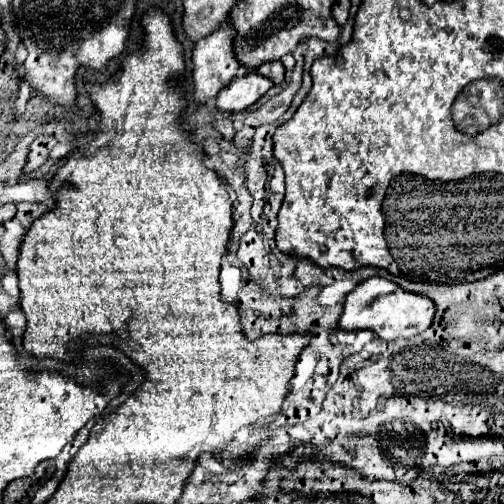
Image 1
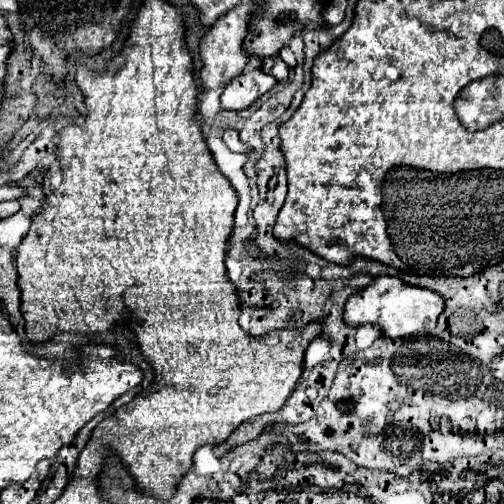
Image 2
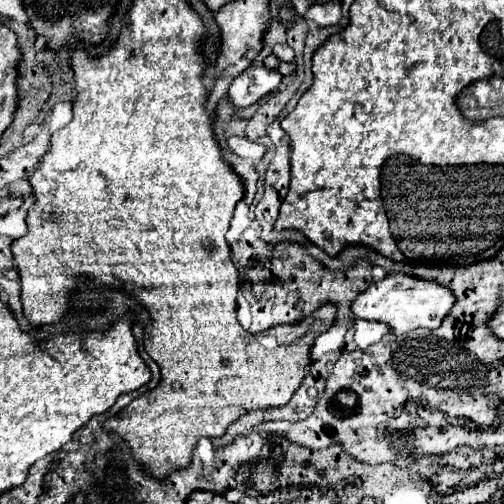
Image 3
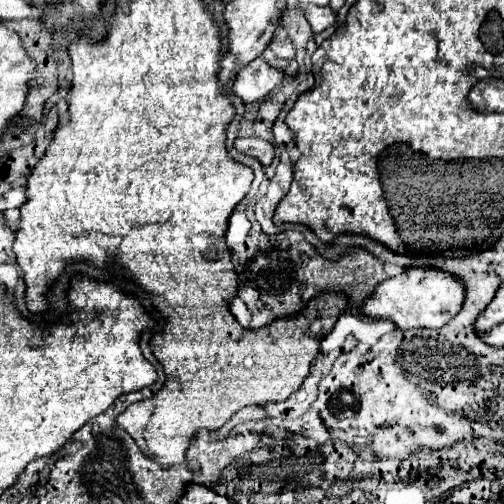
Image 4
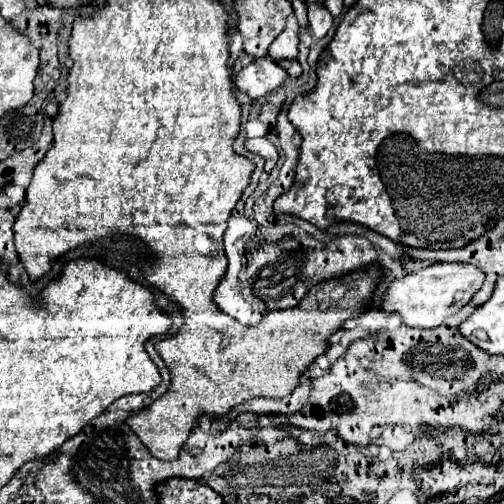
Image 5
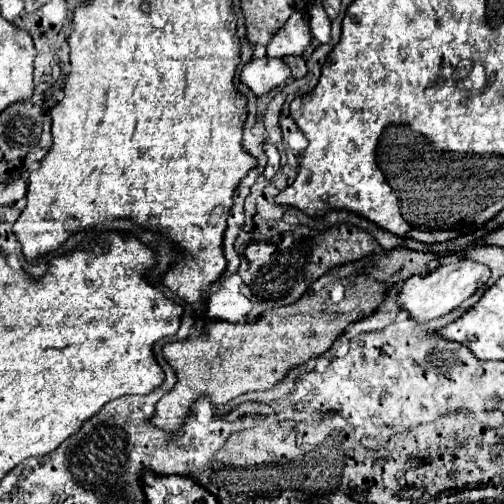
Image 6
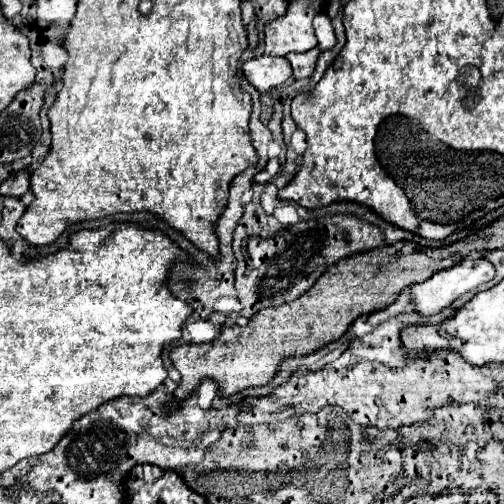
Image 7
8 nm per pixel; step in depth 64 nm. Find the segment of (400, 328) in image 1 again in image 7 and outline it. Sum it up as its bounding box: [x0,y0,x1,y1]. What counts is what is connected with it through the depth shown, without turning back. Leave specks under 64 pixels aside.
[410,258,494,316]

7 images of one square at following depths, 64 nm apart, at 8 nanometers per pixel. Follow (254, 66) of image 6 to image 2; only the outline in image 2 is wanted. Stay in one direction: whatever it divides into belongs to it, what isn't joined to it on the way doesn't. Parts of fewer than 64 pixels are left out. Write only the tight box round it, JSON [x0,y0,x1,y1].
[220,70,278,110]

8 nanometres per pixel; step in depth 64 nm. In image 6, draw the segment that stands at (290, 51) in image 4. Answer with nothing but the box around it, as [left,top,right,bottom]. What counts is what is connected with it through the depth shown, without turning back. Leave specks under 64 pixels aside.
[266,10,312,58]

